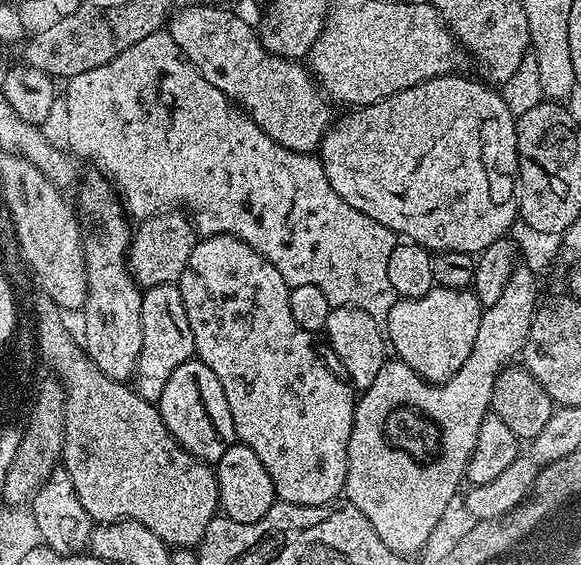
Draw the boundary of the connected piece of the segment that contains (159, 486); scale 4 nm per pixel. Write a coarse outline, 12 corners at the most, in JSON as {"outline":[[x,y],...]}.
{"outline":[[36,295],[35,351],[65,393],[61,463],[96,524],[172,549],[217,518],[212,464],[105,377]]}

